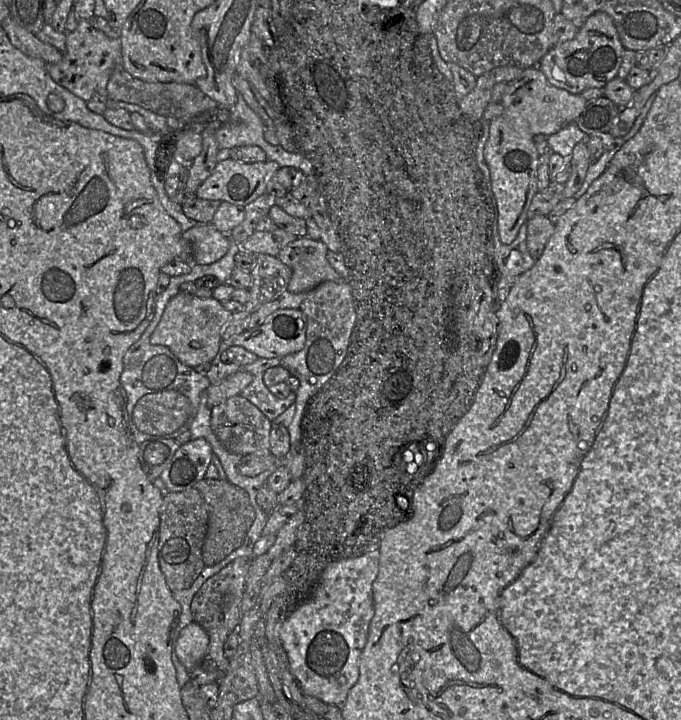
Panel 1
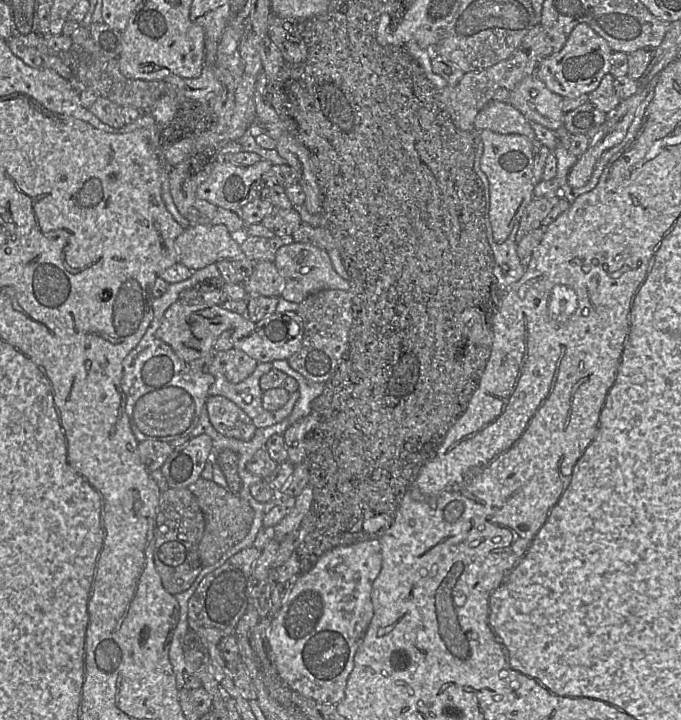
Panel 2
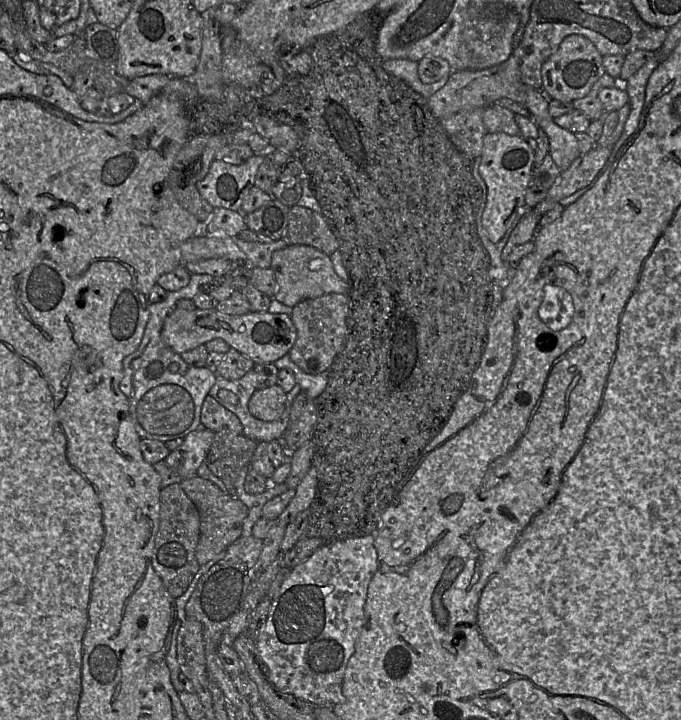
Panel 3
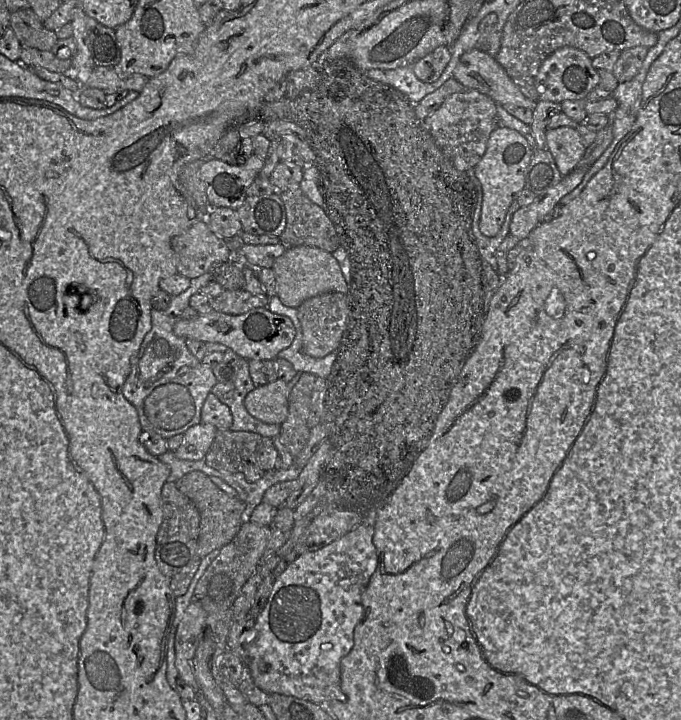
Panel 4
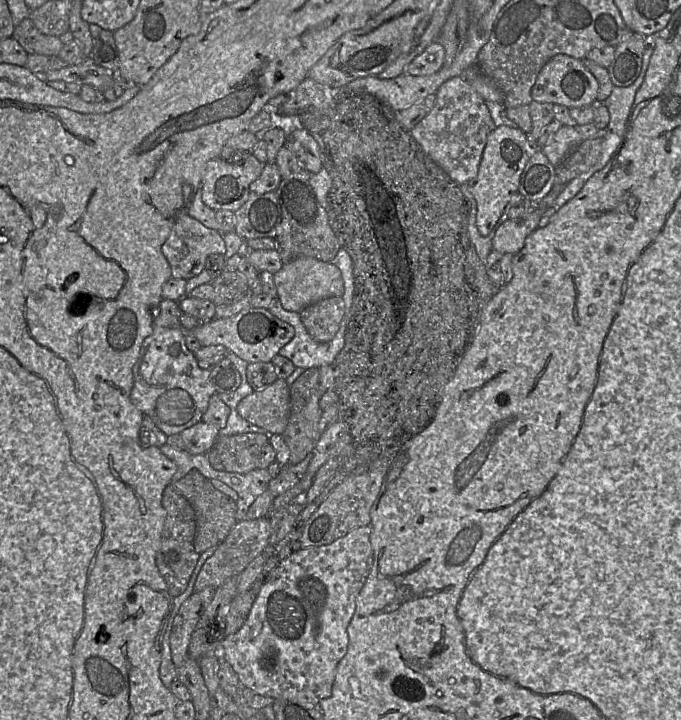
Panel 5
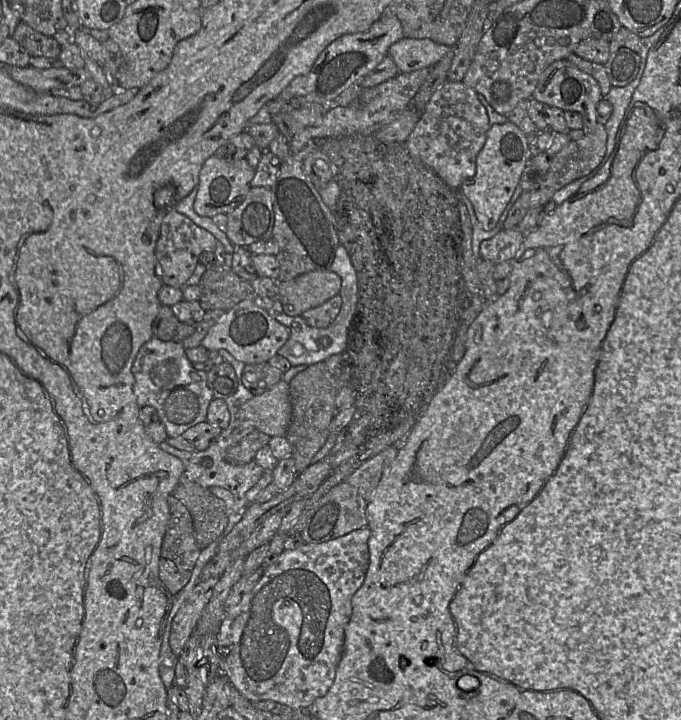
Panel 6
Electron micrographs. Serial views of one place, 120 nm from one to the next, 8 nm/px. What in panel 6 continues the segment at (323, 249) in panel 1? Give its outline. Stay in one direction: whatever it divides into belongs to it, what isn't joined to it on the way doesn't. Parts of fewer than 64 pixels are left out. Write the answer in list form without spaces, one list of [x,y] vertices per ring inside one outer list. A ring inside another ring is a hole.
[[[330,269],[315,270],[278,282],[278,296],[284,312],[299,316],[340,293],[341,277]]]

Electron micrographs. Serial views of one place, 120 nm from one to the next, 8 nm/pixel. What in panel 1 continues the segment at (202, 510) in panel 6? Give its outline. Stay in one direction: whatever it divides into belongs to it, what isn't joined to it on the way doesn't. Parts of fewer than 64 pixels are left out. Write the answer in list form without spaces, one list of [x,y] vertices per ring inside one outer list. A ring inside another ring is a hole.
[[[204,478],[197,482],[194,488],[201,493],[207,505],[208,529],[202,546],[202,559],[205,566],[210,567],[223,561],[242,546],[255,521],[256,514],[247,492],[227,479]]]

